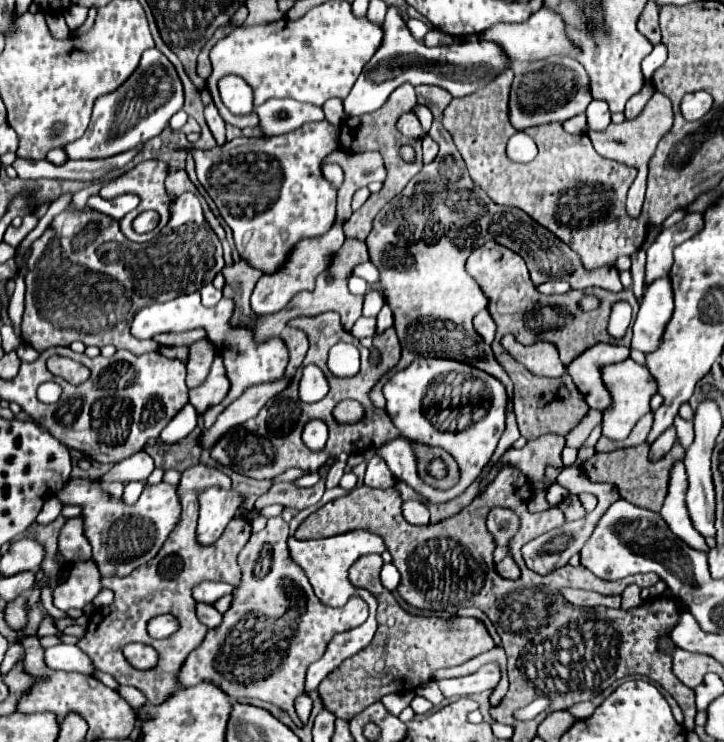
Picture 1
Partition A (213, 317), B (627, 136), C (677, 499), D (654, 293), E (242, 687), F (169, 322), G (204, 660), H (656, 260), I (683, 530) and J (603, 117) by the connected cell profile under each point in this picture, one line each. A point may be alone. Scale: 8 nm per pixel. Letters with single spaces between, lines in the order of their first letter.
A F
B
C I
D
E G
H
J

